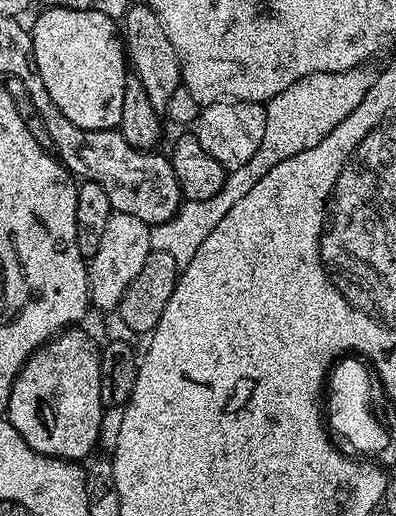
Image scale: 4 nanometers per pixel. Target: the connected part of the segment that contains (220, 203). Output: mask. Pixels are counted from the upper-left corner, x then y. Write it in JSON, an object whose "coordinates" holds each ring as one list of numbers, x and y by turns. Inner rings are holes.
{"coordinates":[[360,66,344,72,318,72,316,76,306,76,293,82,293,86,281,90,281,94,266,101,265,138,261,138,261,146,257,146,257,154,253,154,253,158,249,158,249,162,245,162,245,166,241,166,236,172,228,172,221,190,217,190,213,198,184,200,177,214,169,218,169,222,154,225,151,230,152,249,169,254,173,257,173,262,181,266,189,263,193,254,197,254,197,246,201,246,201,242,205,242,205,238,213,234,217,222,221,222,221,218,225,218,225,214,229,214,229,210,233,210,233,206,237,206,237,202,241,202,241,198,245,198,245,194,249,194,249,190,253,190,253,186,257,186,257,182,261,182,261,178,265,178,265,174,269,174,269,170,277,166,277,162,285,162,285,158,293,158,293,154,301,154,301,150,309,150,317,146,326,138,329,130,333,130,333,126,341,126,341,122,345,122,345,118,349,118,349,114,353,114,353,110,361,106,361,98,365,98,365,94,373,86,376,77,376,73,370,72,369,69,370,67]]}

